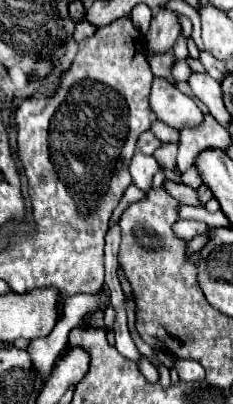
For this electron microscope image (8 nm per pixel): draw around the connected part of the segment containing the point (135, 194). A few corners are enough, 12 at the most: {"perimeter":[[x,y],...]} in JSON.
{"perimeter":[[131,184],[112,213],[109,227],[119,221],[119,216],[130,203],[146,196],[146,192]]}

